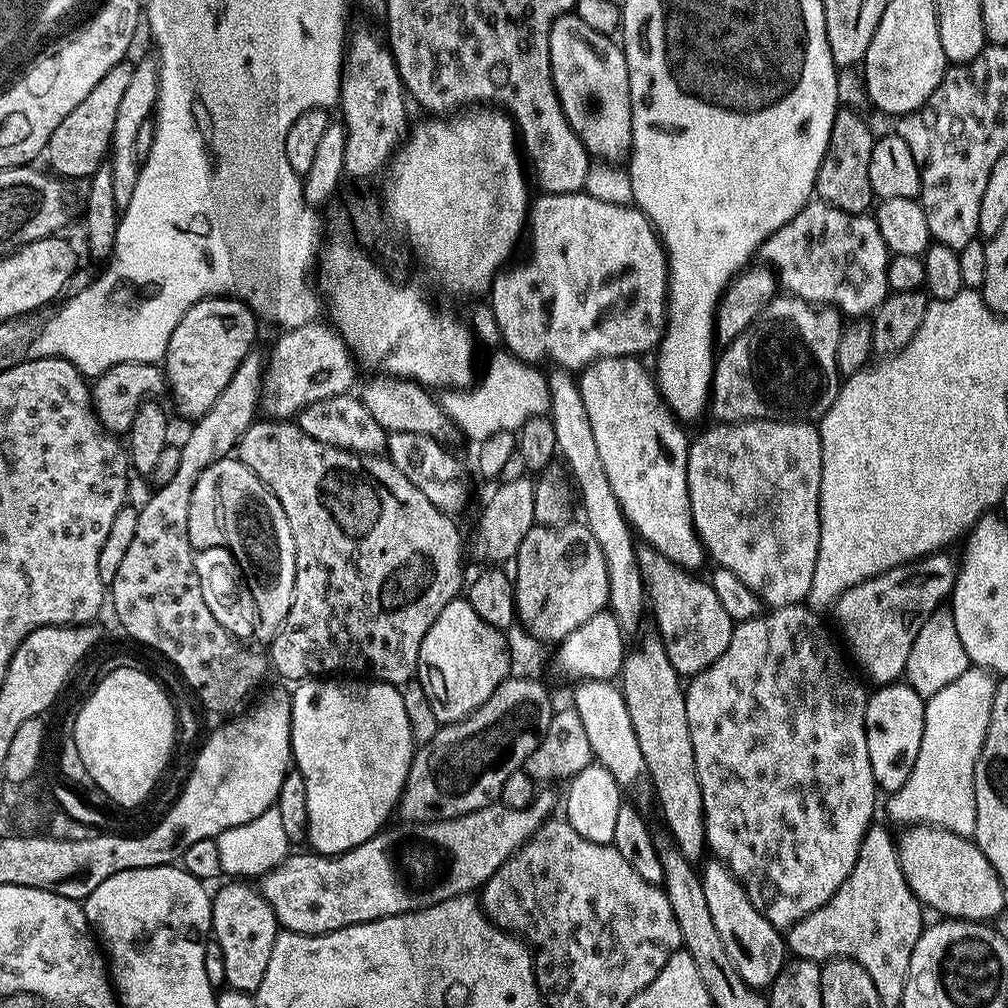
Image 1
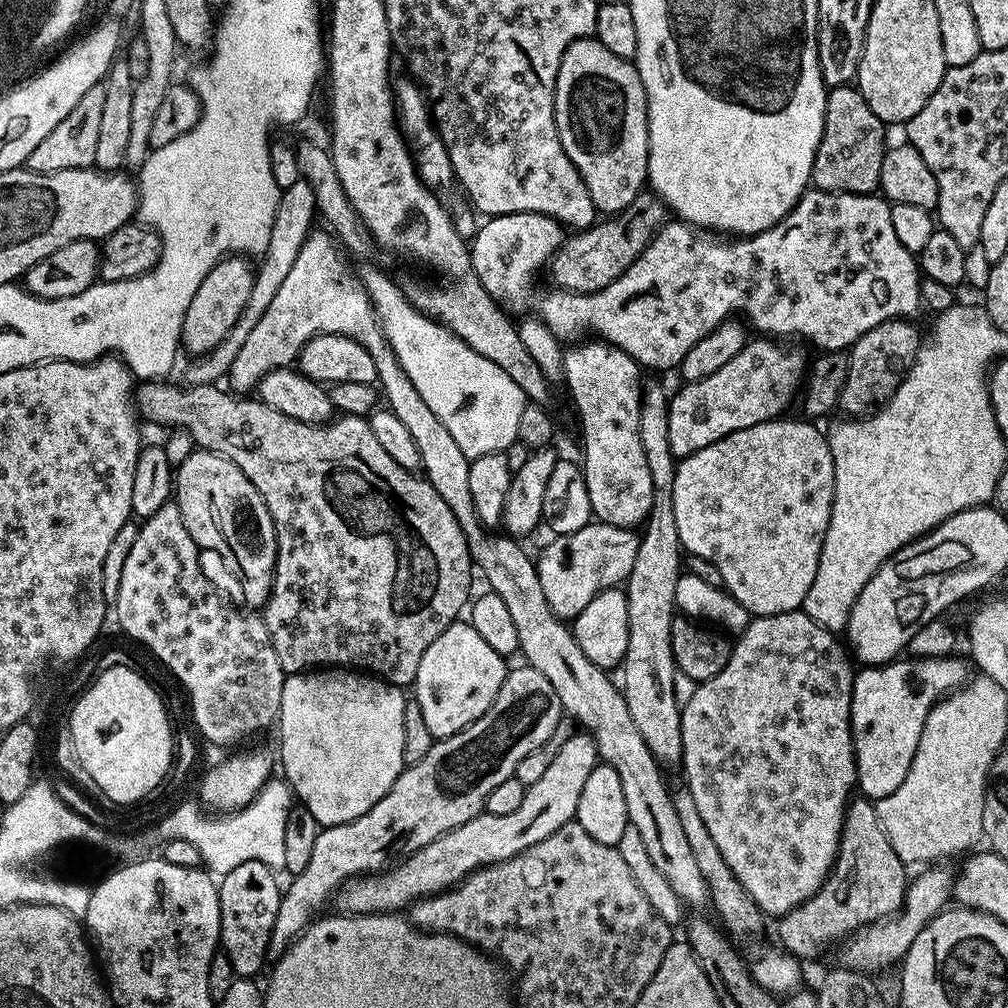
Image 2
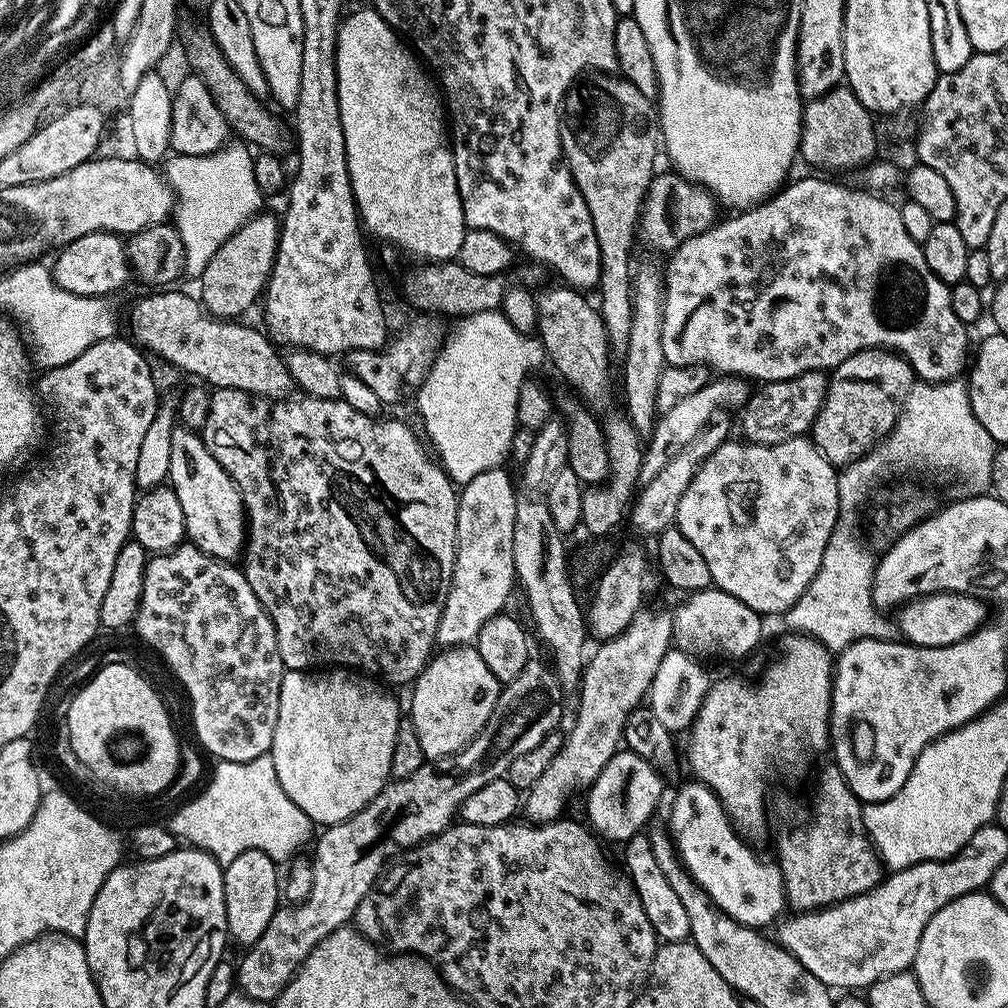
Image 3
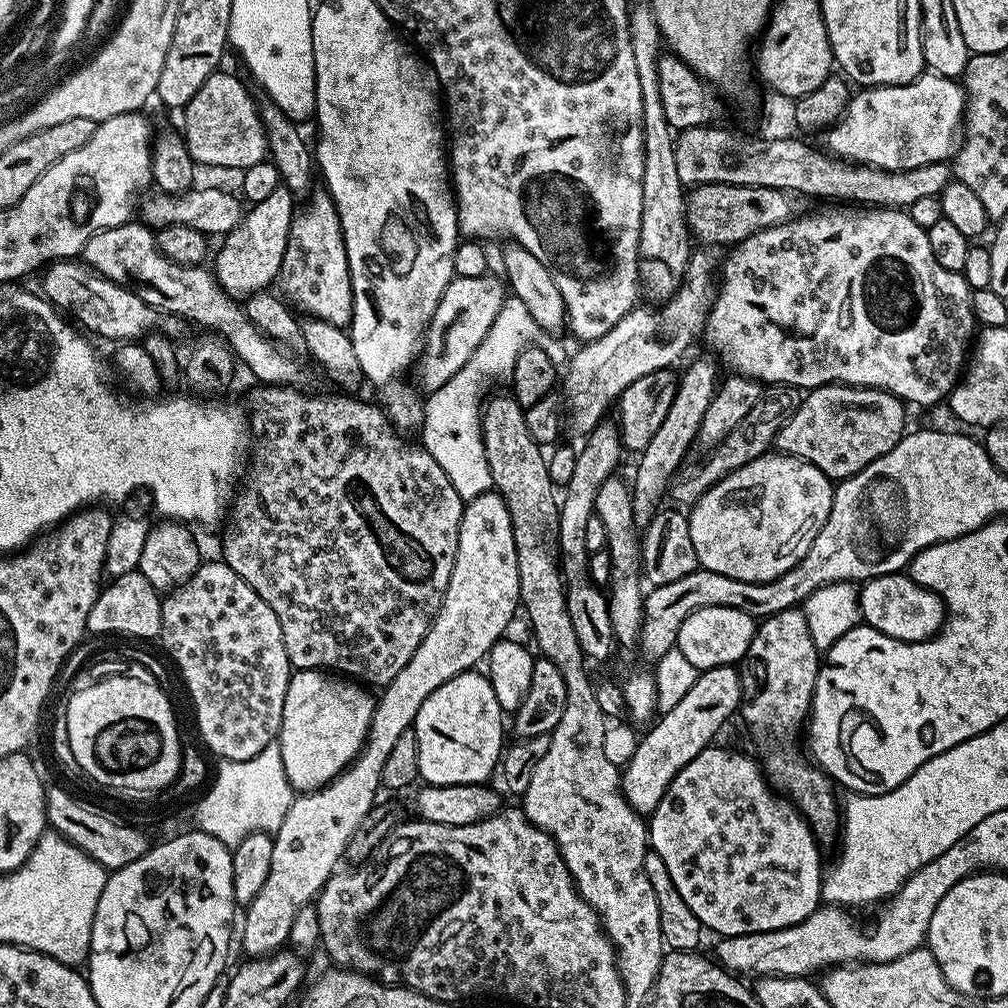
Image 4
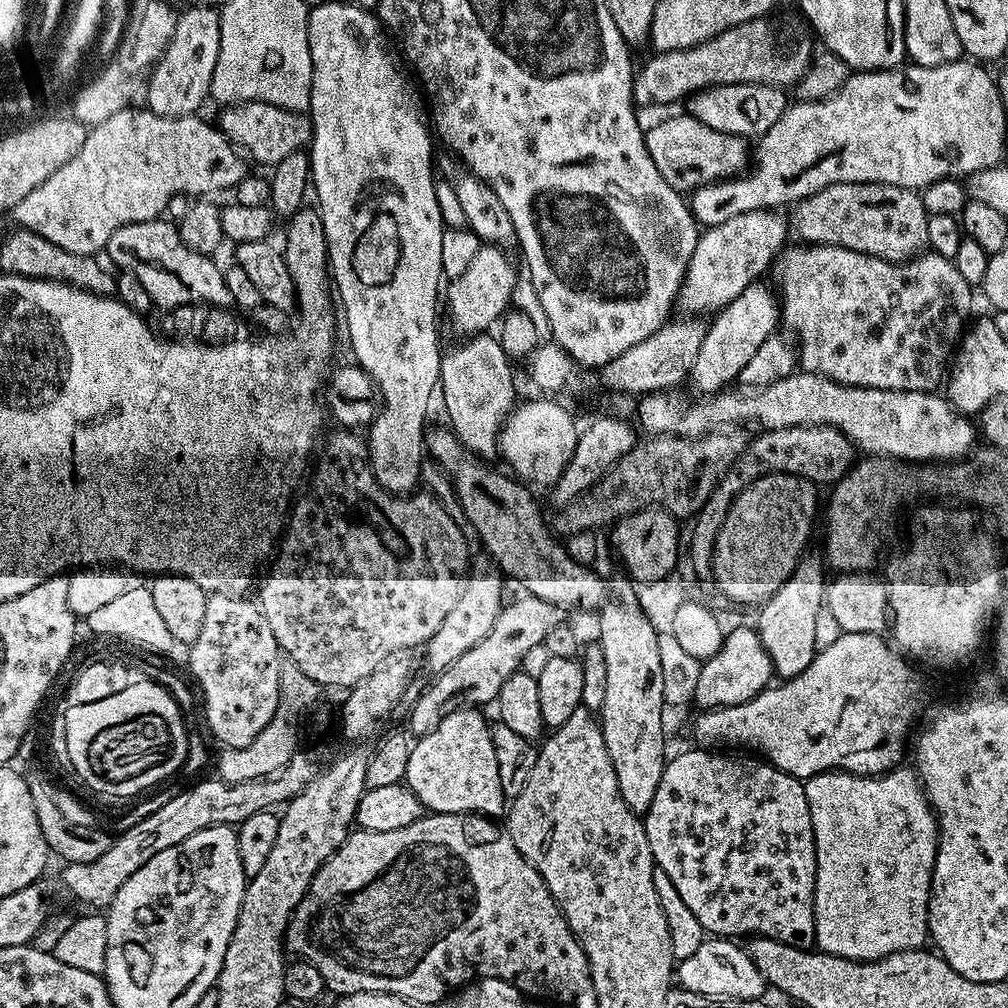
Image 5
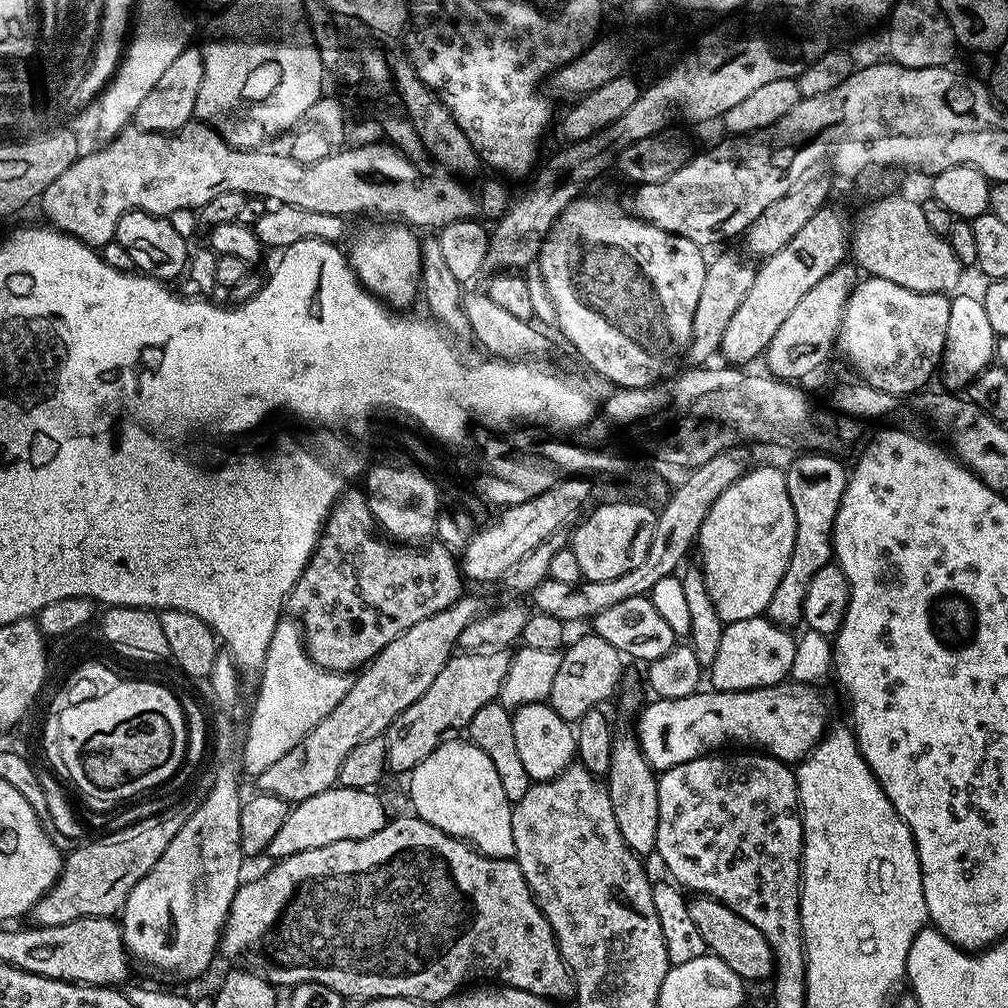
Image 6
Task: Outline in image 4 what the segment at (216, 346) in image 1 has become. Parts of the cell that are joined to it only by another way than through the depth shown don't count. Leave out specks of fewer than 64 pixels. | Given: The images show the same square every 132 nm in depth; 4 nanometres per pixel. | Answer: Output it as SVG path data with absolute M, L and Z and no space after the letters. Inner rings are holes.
M282 186L278 190L273 190L262 202L251 205L238 222L238 226L234 226L234 230L230 230L228 235L219 241L220 249L217 252L215 249L214 252L214 260L216 256L214 275L216 281L220 283L228 295L237 298L249 298L255 295L256 292L271 289L273 287L271 284L277 283L280 267L282 266L282 258L286 254L292 217L297 208L297 197L293 196L288 187Z

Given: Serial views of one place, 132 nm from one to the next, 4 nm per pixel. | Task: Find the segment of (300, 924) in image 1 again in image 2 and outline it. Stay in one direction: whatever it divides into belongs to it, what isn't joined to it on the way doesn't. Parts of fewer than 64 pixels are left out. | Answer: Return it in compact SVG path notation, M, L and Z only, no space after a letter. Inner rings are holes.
M574 734L563 744L562 750L558 750L546 774L542 774L538 782L525 787L522 804L512 814L480 813L470 822L442 834L430 842L430 846L422 846L422 850L404 857L391 868L346 881L335 894L335 911L350 916L396 914L425 896L437 896L439 892L456 887L479 867L508 860L542 842L543 838L558 830L558 826L569 823L575 817L586 778L590 778L590 770L594 770L597 763L596 743L591 735Z

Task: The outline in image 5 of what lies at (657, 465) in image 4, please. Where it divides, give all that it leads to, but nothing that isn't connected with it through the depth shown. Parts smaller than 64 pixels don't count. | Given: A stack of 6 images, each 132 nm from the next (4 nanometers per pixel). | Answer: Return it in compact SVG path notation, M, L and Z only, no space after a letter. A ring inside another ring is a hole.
M753 282L746 286L746 290L742 290L742 294L734 298L734 302L730 302L711 317L706 338L702 338L702 347L698 349L698 358L690 377L690 384L697 388L697 393L725 391L731 385L728 383L739 377L742 366L750 362L752 355L758 351L758 346L762 346L762 342L766 342L766 338L777 331L780 320L777 293L760 283L764 282Z

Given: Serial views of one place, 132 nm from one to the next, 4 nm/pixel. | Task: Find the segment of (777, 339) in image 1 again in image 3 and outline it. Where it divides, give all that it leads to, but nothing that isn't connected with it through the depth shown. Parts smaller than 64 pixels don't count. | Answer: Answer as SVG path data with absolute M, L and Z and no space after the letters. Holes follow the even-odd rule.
M721 375L719 378L709 379L708 384L702 386L702 390L698 390L698 394L690 394L687 398L682 398L682 402L678 402L678 406L664 412L657 419L651 436L647 437L646 443L643 445L644 457L638 470L639 487L646 487L661 472L662 466L666 466L666 462L670 462L670 458L674 458L674 454L682 454L682 450L686 450L686 446L690 446L690 442L694 442L694 438L698 438L701 430L717 414L727 413L729 411L727 408L743 409L748 402L749 395L750 384L747 379Z

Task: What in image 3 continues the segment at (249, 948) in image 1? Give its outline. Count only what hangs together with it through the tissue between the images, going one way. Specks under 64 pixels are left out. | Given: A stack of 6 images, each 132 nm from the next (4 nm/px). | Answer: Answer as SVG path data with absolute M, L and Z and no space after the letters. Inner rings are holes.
M246 850L246 854L238 854L234 862L223 865L228 935L241 946L258 942L270 923L270 918L274 918L276 909L281 907L282 876L281 873L276 873L276 868L277 861L262 854L262 850Z

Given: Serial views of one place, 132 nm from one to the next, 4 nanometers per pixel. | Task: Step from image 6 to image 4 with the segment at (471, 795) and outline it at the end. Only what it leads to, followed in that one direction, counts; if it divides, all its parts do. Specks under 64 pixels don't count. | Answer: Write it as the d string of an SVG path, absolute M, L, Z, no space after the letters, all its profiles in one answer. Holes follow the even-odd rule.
M469 670L450 678L434 694L422 702L422 710L416 715L415 730L418 738L418 770L424 784L454 786L455 784L488 784L493 772L497 771L506 747L504 740L506 713L498 706L494 686L480 670Z

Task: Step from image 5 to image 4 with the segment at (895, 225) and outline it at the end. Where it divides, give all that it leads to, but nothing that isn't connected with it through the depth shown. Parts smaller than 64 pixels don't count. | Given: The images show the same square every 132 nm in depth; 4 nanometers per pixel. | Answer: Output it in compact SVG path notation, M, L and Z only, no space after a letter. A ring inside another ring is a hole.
M706 184L693 187L687 193L686 203L688 206L688 230L697 241L701 240L701 245L716 246L712 244L728 244L735 246L750 238L750 234L758 234L775 224L784 224L793 219L797 211L796 204L791 195L782 189L772 189L766 186L746 186L728 184Z

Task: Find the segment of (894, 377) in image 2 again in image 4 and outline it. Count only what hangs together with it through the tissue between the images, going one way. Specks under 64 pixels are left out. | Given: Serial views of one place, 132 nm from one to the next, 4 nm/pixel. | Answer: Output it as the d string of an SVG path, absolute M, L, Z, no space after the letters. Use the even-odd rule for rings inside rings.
M823 384L811 389L805 396L808 397L797 403L788 421L778 430L774 448L779 455L793 456L810 462L810 466L818 466L818 470L822 470L822 474L826 474L833 482L858 474L858 470L870 466L874 458L882 458L882 454L894 450L894 446L898 446L906 434L904 401L894 394L883 392L881 388L863 388L857 384Z

